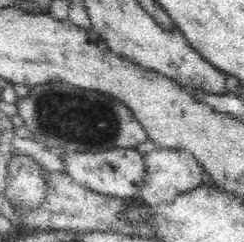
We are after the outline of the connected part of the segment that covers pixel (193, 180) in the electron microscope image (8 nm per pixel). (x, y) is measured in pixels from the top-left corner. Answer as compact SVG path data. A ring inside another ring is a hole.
M179 149L151 150L143 155L146 161L146 178L142 186L139 198L145 199L153 207L161 207L167 203L159 203L161 199L171 202L183 193L197 189L205 181L201 165L195 160L191 153Z

